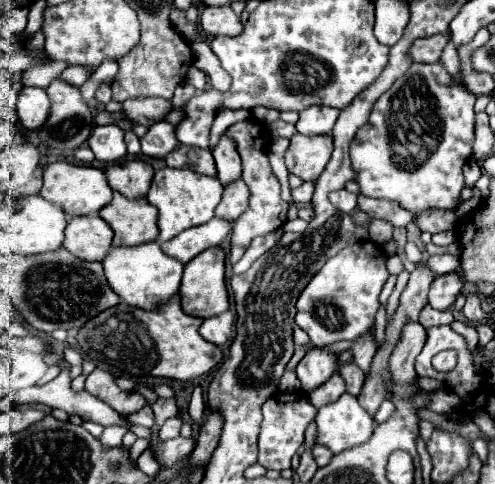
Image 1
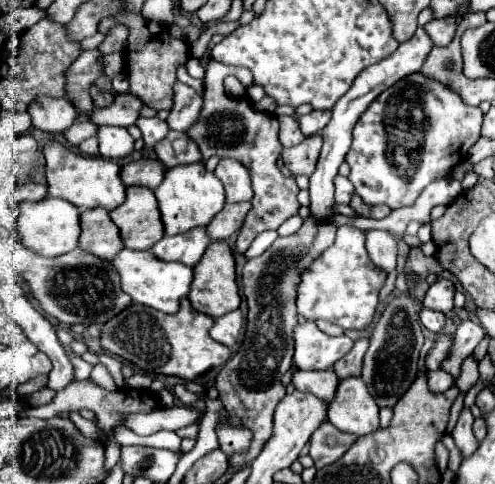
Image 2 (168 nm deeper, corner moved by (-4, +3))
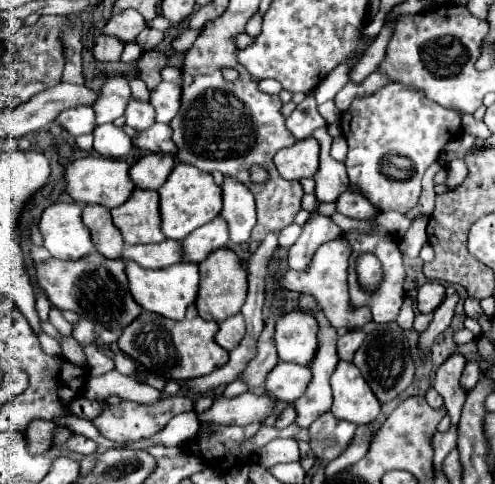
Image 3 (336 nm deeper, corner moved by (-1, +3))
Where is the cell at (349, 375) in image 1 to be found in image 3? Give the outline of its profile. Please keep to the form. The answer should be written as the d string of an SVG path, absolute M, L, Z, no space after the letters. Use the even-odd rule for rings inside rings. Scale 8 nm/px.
M359 329L349 331L343 337L339 337L337 339L337 357L341 361L353 361L353 355L359 349L359 345L363 343L363 339L365 339L365 333L359 331Z

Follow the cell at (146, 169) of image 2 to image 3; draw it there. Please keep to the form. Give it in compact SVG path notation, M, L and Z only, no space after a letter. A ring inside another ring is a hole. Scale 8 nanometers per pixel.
M149 153L129 169L129 177L133 185L139 189L159 189L167 181L173 167L175 167L173 157Z

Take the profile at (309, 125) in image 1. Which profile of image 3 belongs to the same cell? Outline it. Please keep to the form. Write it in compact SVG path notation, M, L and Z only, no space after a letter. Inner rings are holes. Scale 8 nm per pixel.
M309 93L305 97L305 101L299 103L295 107L295 111L287 117L287 127L289 127L289 131L293 133L295 139L307 139L307 137L311 137L311 133L315 129L327 127L327 121L317 111L313 93Z

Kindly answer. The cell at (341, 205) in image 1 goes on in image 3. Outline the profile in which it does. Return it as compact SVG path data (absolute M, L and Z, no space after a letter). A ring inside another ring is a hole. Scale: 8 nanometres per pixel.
M317 129L315 139L321 143L321 165L319 165L319 171L315 173L315 183L317 183L315 195L321 203L337 201L339 195L343 191L347 191L347 187L349 187L345 165L331 159L327 129Z

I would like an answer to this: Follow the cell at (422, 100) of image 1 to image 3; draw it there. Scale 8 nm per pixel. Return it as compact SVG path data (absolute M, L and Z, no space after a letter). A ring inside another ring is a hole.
M389 83L383 89L379 89L377 93L365 97L365 99L353 101L353 105L345 113L341 113L341 131L349 143L349 153L347 153L347 161L345 161L349 181L379 211L407 213L409 209L413 209L417 205L425 169L439 159L443 147L451 139L461 135L463 125L461 125L461 115L457 111L445 109L445 107L429 101L429 97L425 97L425 93L421 93L413 87L407 87L401 83Z

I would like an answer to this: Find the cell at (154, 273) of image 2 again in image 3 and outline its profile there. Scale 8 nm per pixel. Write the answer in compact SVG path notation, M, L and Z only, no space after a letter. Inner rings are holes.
M125 261L125 273L129 281L129 291L133 299L151 313L163 315L167 319L183 319L187 305L191 305L197 297L197 285L199 285L199 267L191 261L181 261L171 267L163 269L143 269L135 261Z

